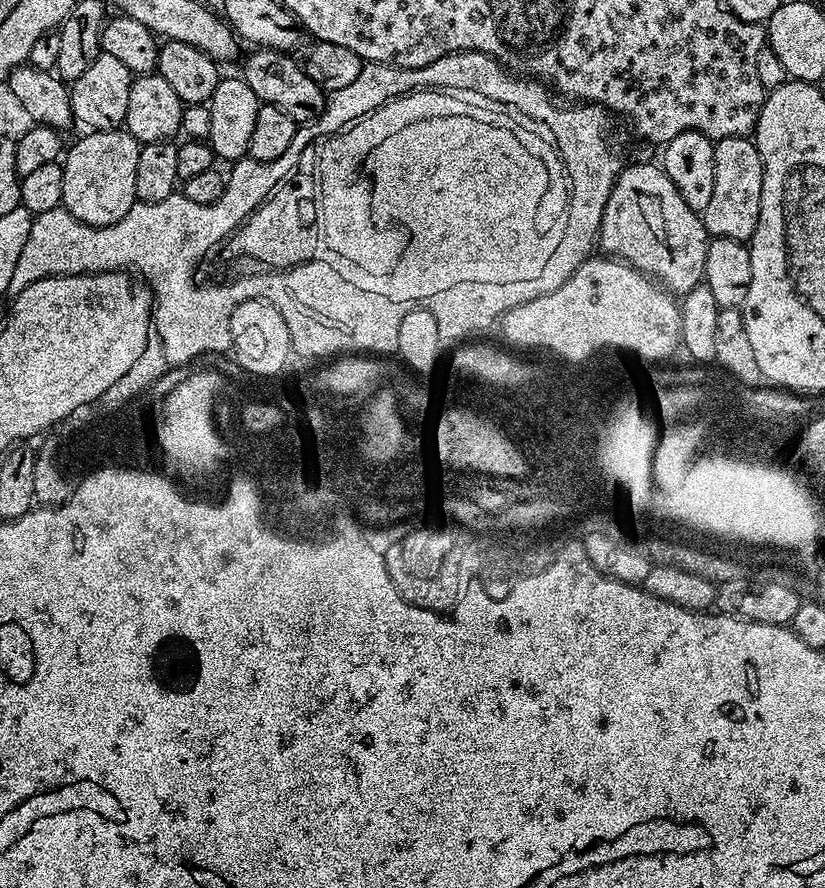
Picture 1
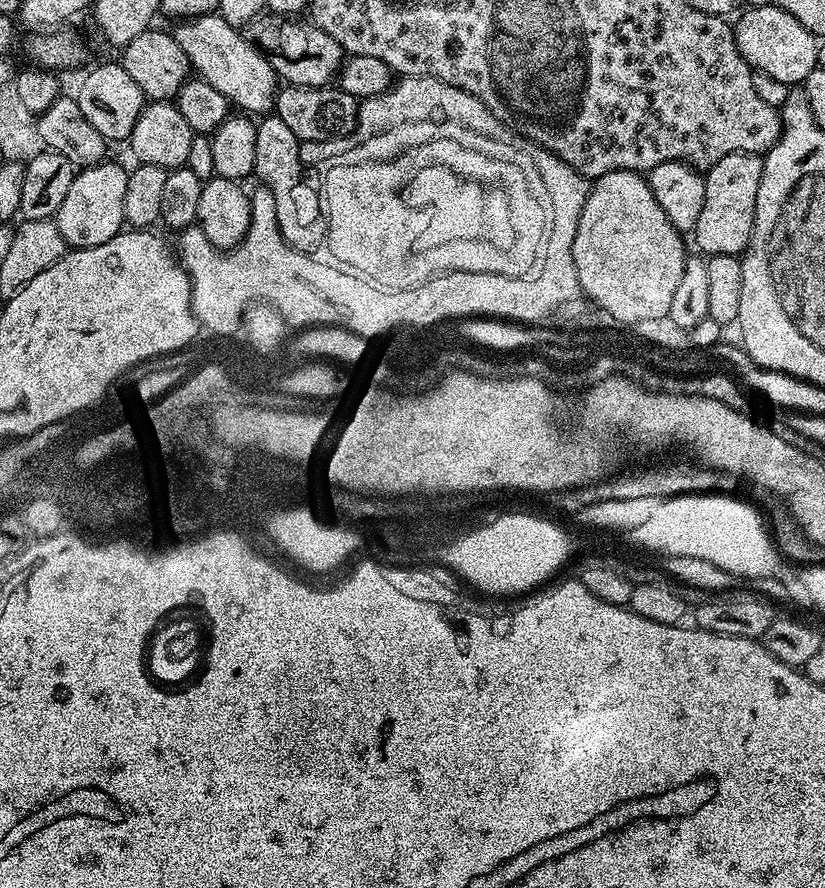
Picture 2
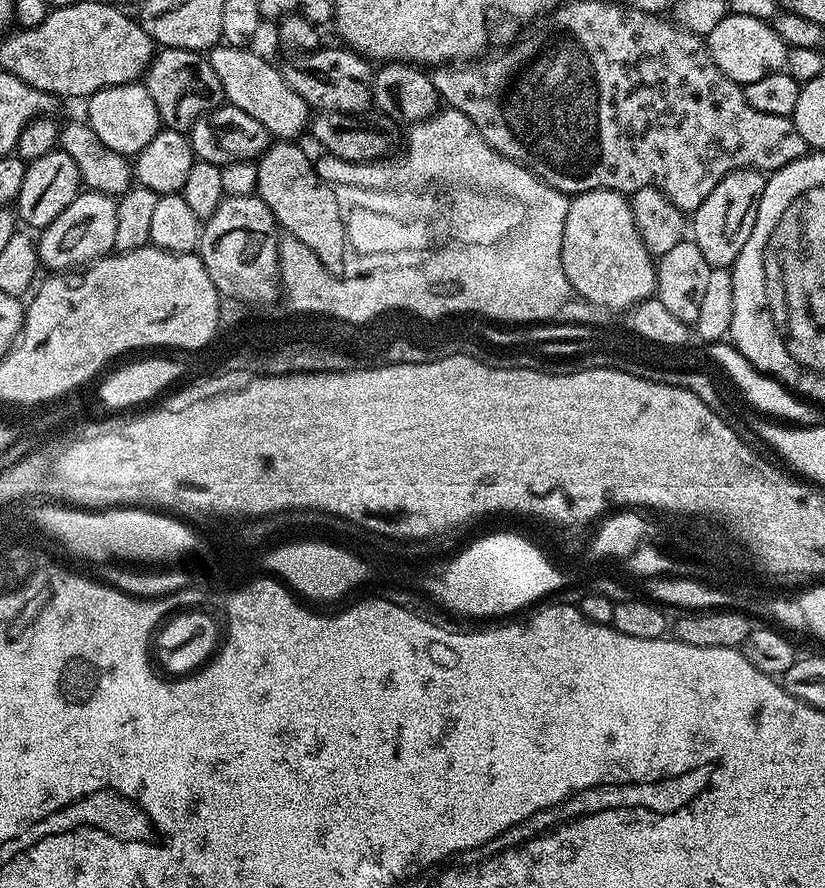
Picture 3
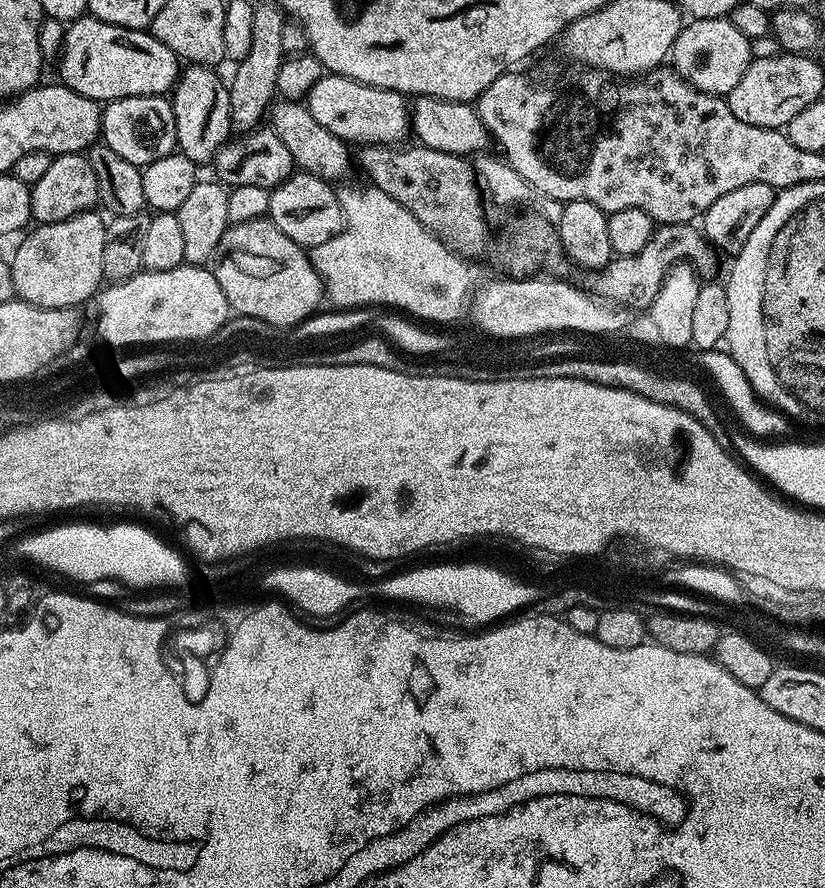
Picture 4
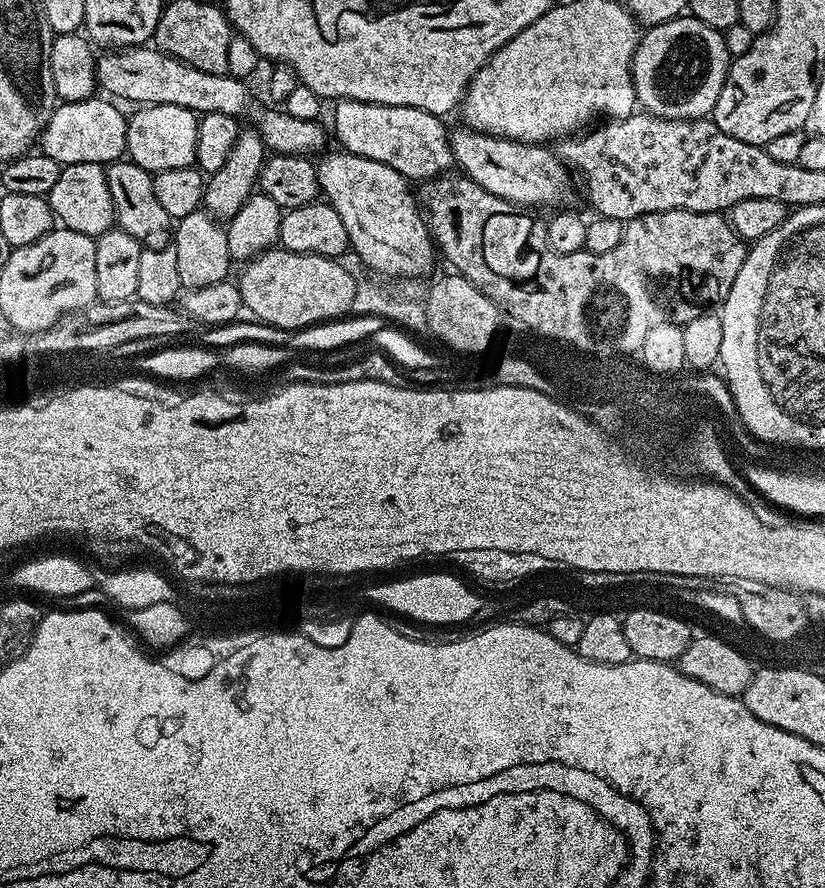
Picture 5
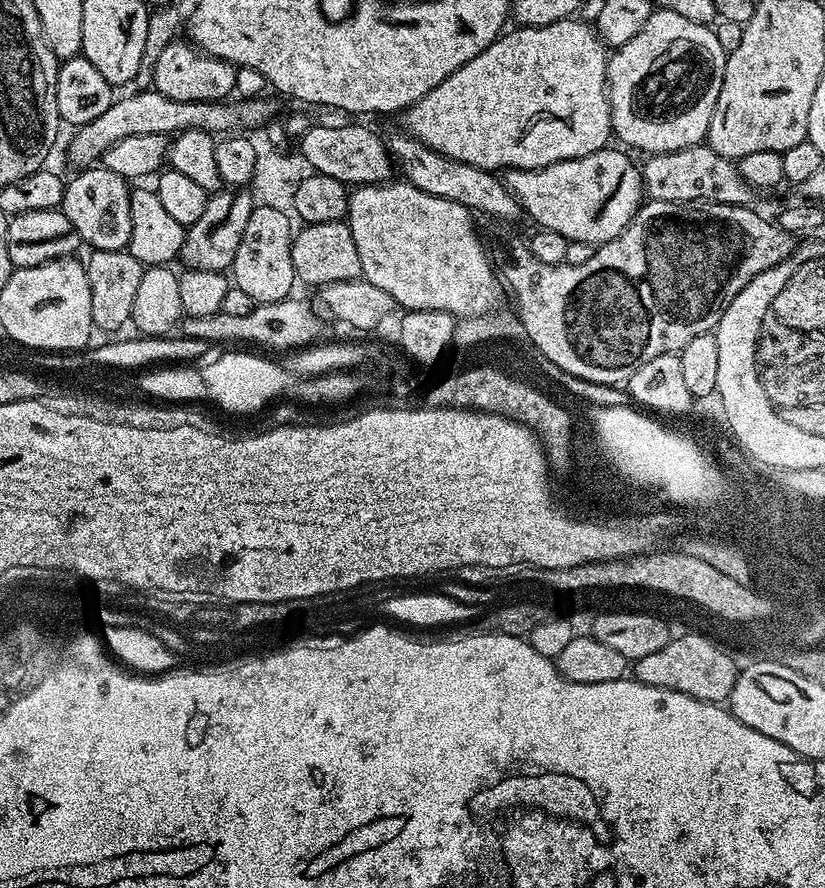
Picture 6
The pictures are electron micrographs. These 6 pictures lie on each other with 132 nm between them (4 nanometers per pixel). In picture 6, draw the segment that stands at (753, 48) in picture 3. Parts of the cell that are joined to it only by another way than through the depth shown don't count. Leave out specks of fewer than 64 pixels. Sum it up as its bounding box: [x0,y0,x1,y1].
[608,8,725,154]

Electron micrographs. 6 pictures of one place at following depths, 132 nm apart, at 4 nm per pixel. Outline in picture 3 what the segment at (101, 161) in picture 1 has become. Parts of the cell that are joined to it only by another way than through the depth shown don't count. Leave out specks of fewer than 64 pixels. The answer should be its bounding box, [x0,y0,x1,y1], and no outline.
[38,191,118,273]

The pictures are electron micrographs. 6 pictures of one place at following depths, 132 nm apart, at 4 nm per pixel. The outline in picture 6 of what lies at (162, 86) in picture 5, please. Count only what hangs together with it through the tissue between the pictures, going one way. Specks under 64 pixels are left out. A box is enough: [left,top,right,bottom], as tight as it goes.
[298,123,394,186]

